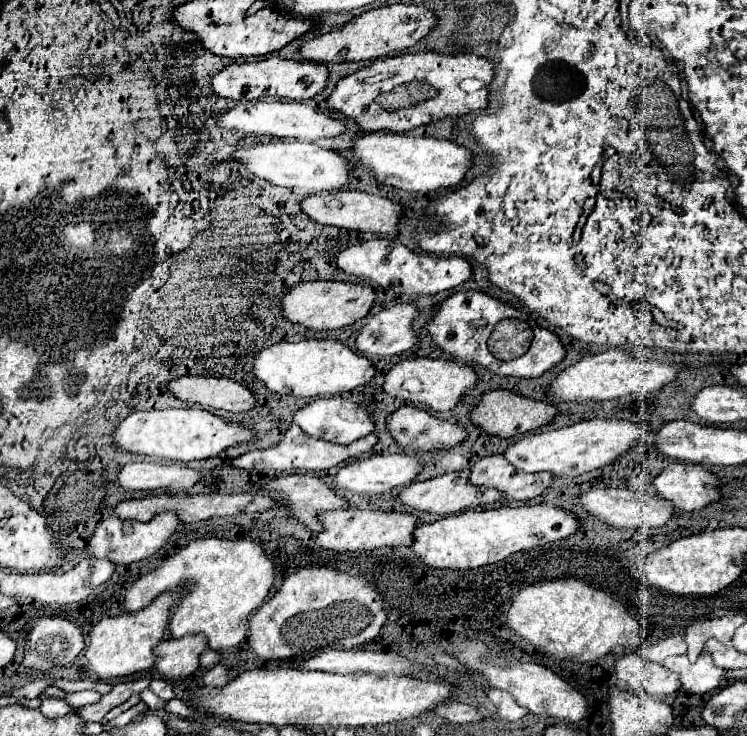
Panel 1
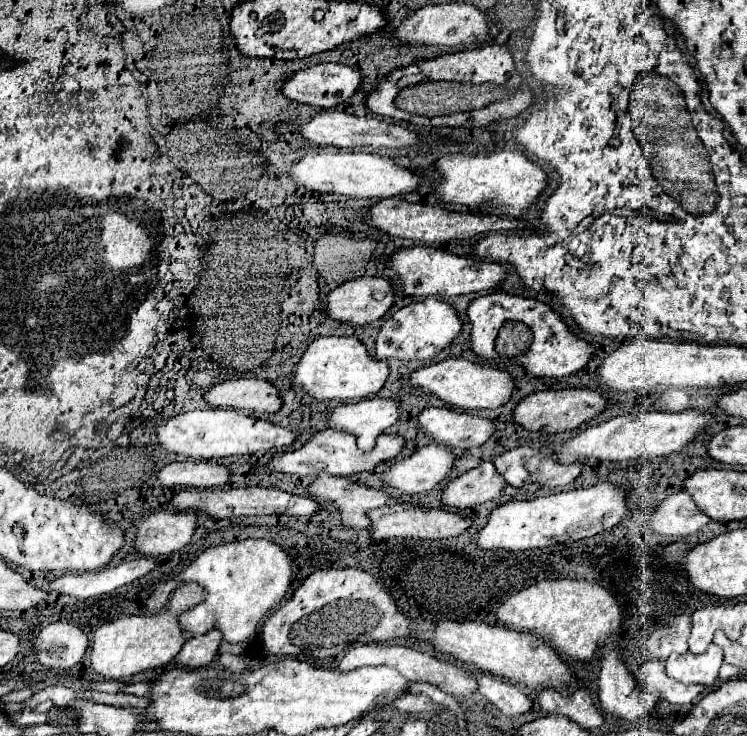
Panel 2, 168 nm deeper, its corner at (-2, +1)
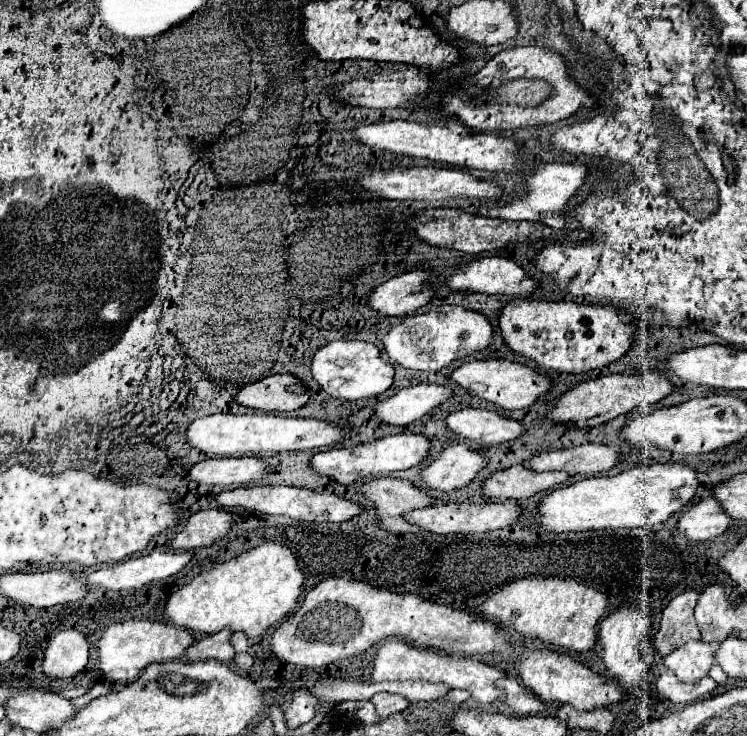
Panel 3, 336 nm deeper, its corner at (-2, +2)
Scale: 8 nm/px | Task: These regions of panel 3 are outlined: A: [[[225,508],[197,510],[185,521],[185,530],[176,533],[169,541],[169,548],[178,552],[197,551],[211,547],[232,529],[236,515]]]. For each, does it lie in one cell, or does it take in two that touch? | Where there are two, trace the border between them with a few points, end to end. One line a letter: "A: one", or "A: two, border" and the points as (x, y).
A: one

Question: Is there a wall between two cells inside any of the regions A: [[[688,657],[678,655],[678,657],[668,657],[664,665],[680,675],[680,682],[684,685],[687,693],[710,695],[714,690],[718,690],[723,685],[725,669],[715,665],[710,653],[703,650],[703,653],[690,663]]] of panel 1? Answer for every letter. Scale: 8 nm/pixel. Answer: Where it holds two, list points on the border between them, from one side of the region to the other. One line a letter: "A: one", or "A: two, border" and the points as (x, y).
A: one

